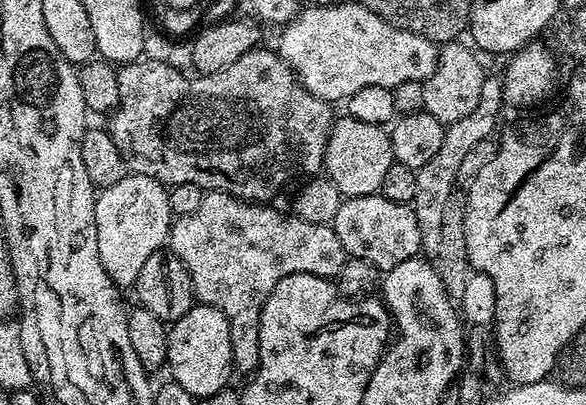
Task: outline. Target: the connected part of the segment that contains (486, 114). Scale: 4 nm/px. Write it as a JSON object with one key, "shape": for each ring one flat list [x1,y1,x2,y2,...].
{"shape":[[489,75,481,89,480,101,468,116,456,123,452,123,445,130,445,141,441,141,441,150,429,161,429,165,421,165,415,173,417,177,417,197,413,204,417,217,417,229,421,229,423,242,430,242,439,235,439,220,445,211,445,205,449,203,449,193,453,193,456,174,464,160,465,153,473,148,479,141,492,138,496,133,495,122,498,121,501,109,504,110,503,81,500,76]]}

